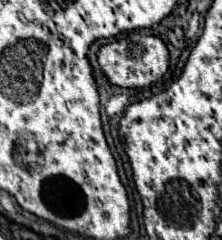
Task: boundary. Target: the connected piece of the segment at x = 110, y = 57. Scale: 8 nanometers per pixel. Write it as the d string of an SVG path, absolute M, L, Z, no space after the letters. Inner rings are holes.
M128 32L128 38L118 38L116 42L104 44L98 50L98 64L110 84L122 88L144 88L160 80L168 70L168 48L158 36L146 36L138 32ZM128 50L128 52L126 52Z

